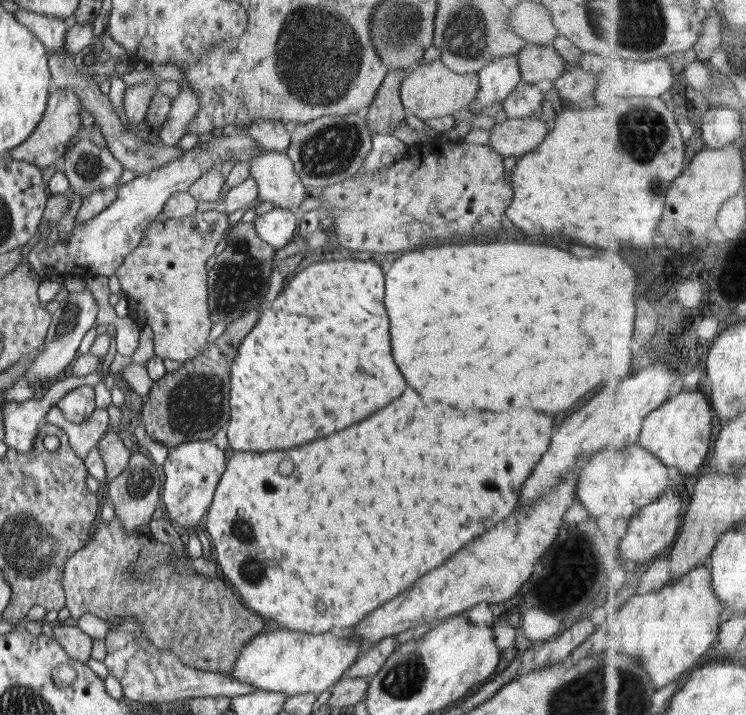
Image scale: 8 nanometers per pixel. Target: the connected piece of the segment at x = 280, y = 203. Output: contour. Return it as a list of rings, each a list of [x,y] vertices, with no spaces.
[[[262,151],[253,160],[251,160],[250,177],[256,180],[258,184],[258,196],[260,201],[269,202],[270,206],[284,207],[290,209],[297,215],[301,215],[301,202],[306,199],[306,186],[302,184],[300,176],[296,175],[292,162],[288,155],[282,152]]]

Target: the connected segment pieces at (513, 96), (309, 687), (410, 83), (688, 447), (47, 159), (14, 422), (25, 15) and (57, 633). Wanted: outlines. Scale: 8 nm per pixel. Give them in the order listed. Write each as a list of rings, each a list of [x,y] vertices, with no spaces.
[[[522,79],[502,105],[508,119],[521,119],[533,116],[535,110],[541,107],[542,101],[543,93],[536,84]]]
[[[276,629],[270,632],[264,632],[257,635],[248,645],[245,646],[244,649],[240,650],[240,656],[238,656],[238,660],[236,660],[236,664],[234,664],[234,668],[230,670],[230,672],[226,672],[225,674],[230,674],[236,682],[241,682],[241,684],[252,683],[256,690],[258,691],[274,691],[274,692],[284,692],[288,696],[296,695],[296,694],[304,694],[304,693],[321,693],[328,690],[334,686],[342,676],[342,673],[348,669],[348,667],[354,664],[354,661],[360,655],[362,647],[359,645],[359,640],[353,640],[353,636],[350,636],[346,631],[338,631],[332,630],[330,632],[326,632],[325,634],[320,635],[312,635],[304,632],[293,631],[290,629]]]
[[[441,61],[425,64],[411,73],[405,73],[401,80],[400,99],[407,116],[417,116],[422,121],[450,116],[468,108],[479,89],[477,73],[455,73]]]
[[[707,389],[681,391],[646,419],[640,445],[660,456],[668,466],[675,466],[684,474],[695,474],[704,466],[716,428],[716,412],[708,398]]]
[[[57,89],[47,99],[46,111],[40,119],[40,123],[36,125],[34,131],[30,133],[30,137],[26,138],[23,143],[10,149],[7,156],[10,159],[25,161],[39,170],[49,167],[54,163],[60,163],[60,159],[64,160],[67,143],[76,134],[81,126],[80,109],[84,107],[77,98],[77,95],[71,91]]]
[[[99,371],[88,374],[88,376],[70,376],[64,380],[55,382],[49,387],[44,396],[35,397],[25,400],[23,402],[16,401],[4,401],[2,406],[2,415],[4,415],[4,442],[9,448],[16,449],[17,451],[30,452],[35,448],[36,436],[40,427],[45,422],[45,416],[50,408],[54,405],[57,406],[60,398],[63,398],[68,391],[83,385],[88,385],[94,388],[101,381],[104,382],[104,378],[100,375]]]
[[[22,8],[14,12],[14,17],[43,43],[48,56],[61,51],[68,54],[65,40],[70,31],[71,22]]]
[[[53,625],[53,638],[62,646],[68,656],[86,663],[91,658],[94,640],[77,626]]]

